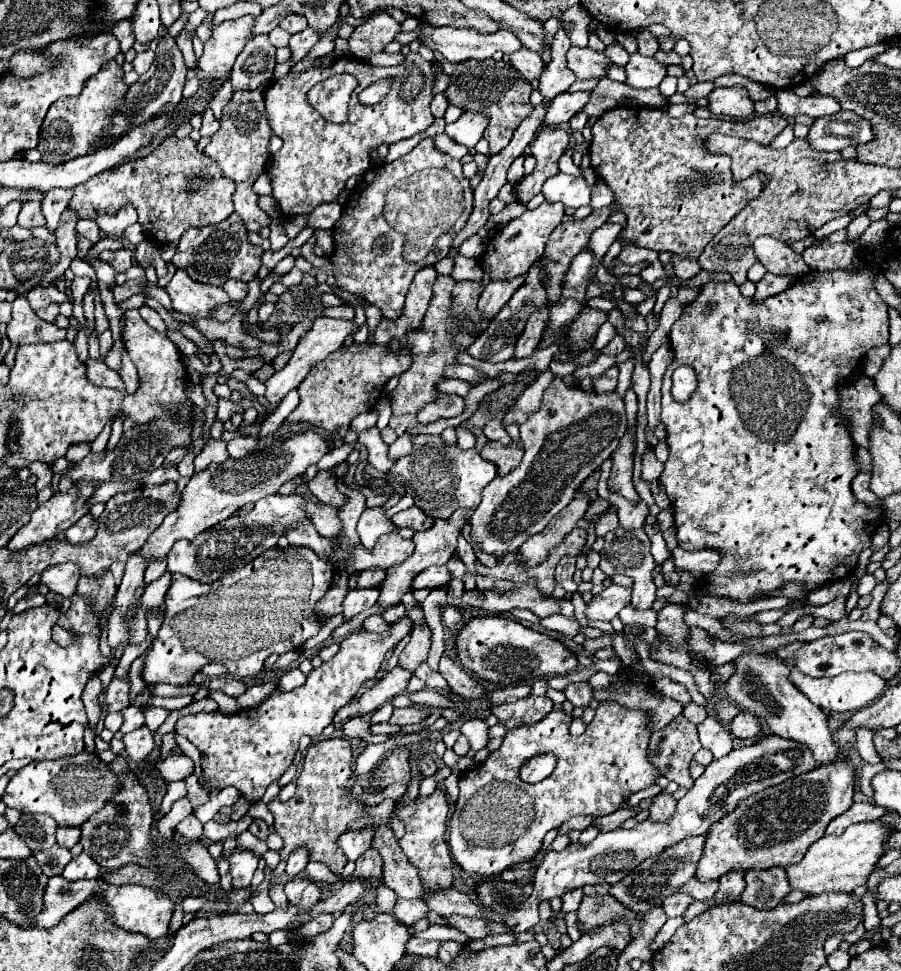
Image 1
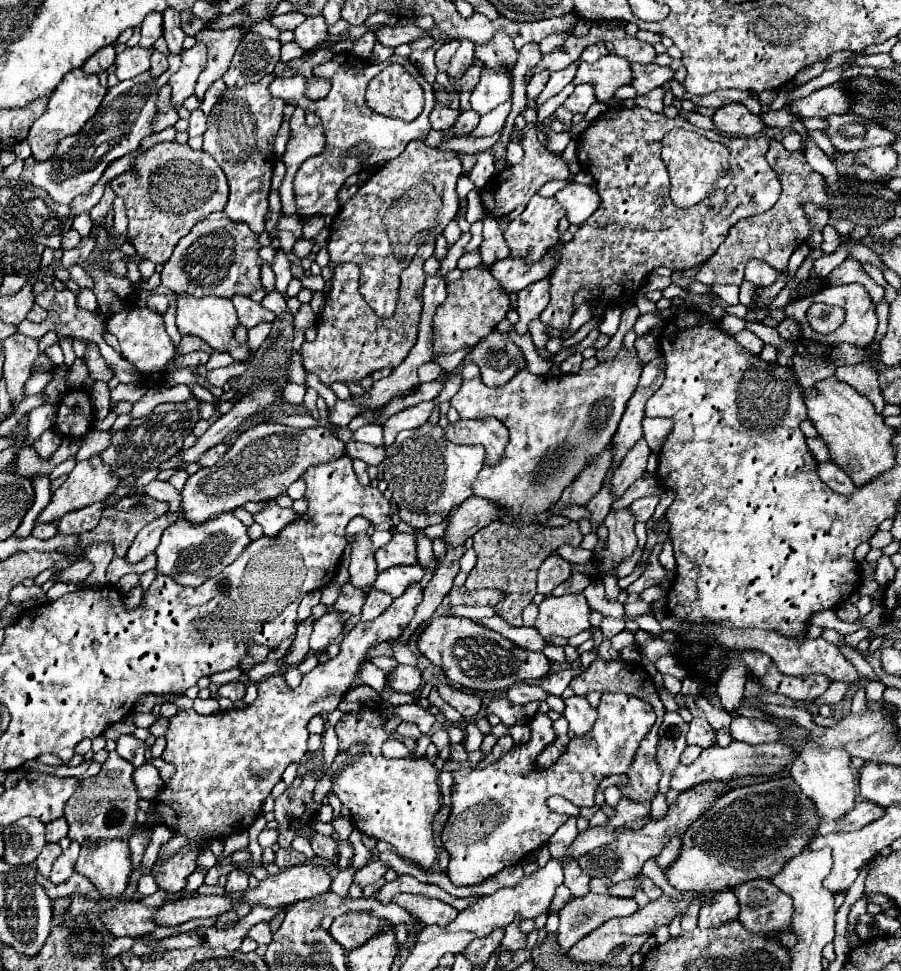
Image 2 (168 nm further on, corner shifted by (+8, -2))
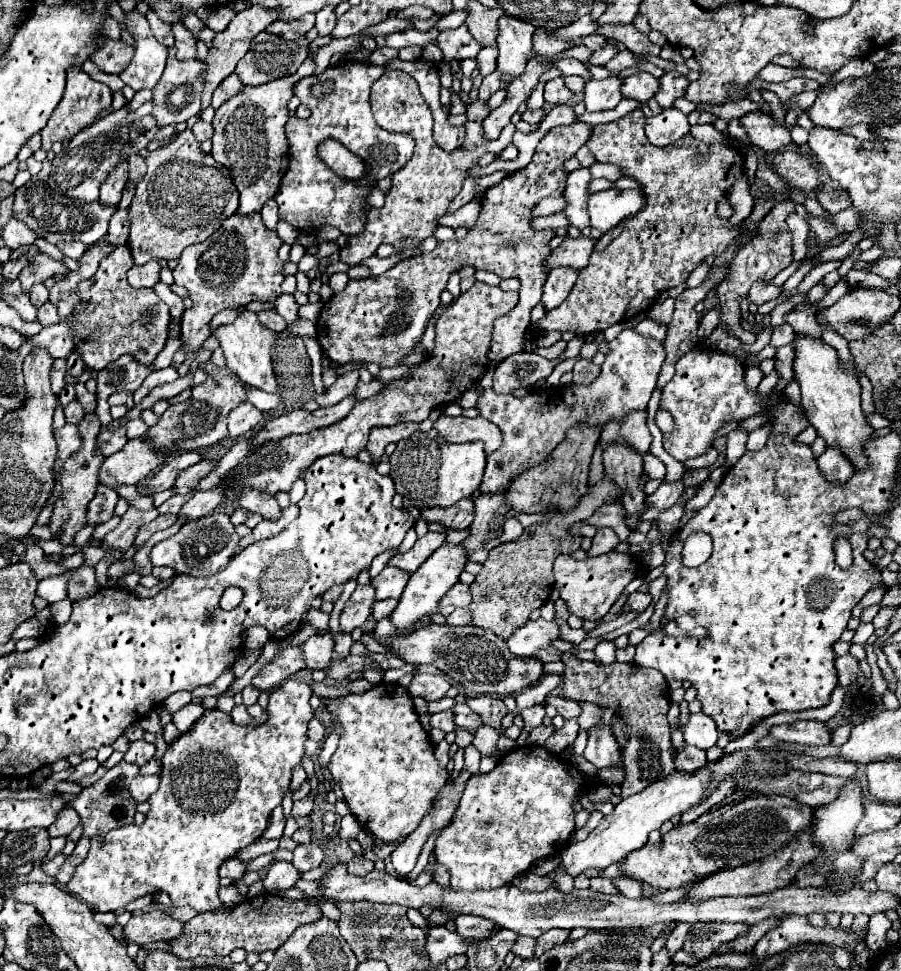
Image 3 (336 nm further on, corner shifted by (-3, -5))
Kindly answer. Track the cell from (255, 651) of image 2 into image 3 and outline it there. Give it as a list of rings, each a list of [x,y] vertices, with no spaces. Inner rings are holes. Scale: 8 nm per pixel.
[[[252,626],[244,632],[244,646],[248,650],[256,650],[256,648],[262,648],[266,642],[268,642],[270,634],[264,626]]]

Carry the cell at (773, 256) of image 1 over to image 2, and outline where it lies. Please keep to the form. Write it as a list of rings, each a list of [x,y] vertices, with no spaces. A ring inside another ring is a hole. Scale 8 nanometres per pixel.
[[[757,259],[749,261],[749,265],[745,269],[745,279],[751,281],[753,285],[757,285],[757,287],[775,283],[779,275],[781,275],[781,271],[771,269],[771,265],[765,265],[765,261],[757,261]]]

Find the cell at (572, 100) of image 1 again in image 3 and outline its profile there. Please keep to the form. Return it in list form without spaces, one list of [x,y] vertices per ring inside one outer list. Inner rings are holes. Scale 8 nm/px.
[[[616,76],[586,82],[586,88],[584,88],[586,110],[588,112],[598,112],[598,110],[616,108],[616,104],[622,100],[620,84],[622,84],[622,78],[616,78]]]

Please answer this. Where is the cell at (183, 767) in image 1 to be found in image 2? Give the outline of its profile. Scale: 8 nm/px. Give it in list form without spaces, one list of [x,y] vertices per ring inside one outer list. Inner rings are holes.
[[[151,763],[137,767],[133,773],[133,781],[139,789],[141,799],[147,799],[147,801],[153,801],[161,793],[161,787],[163,787],[163,779],[159,775],[159,769],[153,767]]]

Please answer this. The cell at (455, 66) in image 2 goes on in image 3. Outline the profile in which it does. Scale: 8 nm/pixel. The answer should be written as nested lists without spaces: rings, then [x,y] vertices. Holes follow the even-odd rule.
[[[497,47],[482,48],[477,56],[477,68],[481,76],[487,76],[496,69]]]

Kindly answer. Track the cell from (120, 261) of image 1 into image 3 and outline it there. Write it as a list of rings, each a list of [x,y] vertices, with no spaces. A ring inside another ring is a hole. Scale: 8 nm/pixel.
[[[156,260],[144,266],[132,266],[128,270],[128,282],[132,288],[152,288],[160,282],[160,270],[162,266]]]

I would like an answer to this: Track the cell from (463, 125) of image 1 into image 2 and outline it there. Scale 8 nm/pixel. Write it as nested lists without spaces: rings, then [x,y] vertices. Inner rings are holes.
[[[485,67],[479,85],[471,93],[471,109],[479,115],[485,115],[509,99],[511,99],[511,73],[493,71]]]

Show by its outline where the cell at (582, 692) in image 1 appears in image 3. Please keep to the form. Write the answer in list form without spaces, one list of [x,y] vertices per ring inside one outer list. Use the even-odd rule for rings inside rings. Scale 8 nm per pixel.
[[[600,722],[590,728],[588,734],[588,746],[582,754],[588,762],[592,762],[596,768],[624,768],[622,764],[622,752],[612,736],[612,728],[604,728]]]

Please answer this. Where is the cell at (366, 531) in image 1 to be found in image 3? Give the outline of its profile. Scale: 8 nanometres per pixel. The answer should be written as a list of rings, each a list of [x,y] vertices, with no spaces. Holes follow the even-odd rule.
[[[372,584],[358,586],[356,592],[346,602],[344,612],[340,614],[340,630],[344,634],[350,634],[354,628],[364,626],[368,616],[370,616],[372,604],[374,604],[374,588],[372,588]]]

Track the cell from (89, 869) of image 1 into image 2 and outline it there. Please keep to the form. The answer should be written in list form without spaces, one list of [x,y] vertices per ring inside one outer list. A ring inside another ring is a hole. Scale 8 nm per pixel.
[[[71,843],[71,847],[55,859],[53,869],[51,869],[51,877],[49,877],[51,883],[55,883],[55,885],[65,883],[75,873],[75,863],[77,863],[77,857],[79,857],[79,849],[81,847],[77,843]]]

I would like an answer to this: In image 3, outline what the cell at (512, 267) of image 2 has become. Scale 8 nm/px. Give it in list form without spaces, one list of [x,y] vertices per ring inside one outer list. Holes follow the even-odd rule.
[[[586,236],[566,238],[556,250],[552,250],[552,254],[546,260],[546,266],[548,268],[570,266],[570,268],[582,270],[588,264],[588,260],[590,260],[594,244],[596,244],[596,240],[594,238],[586,238]]]

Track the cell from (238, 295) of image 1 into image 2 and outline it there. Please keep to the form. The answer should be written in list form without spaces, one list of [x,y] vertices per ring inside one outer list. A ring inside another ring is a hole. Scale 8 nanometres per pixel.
[[[245,295],[233,297],[231,303],[233,303],[235,309],[237,309],[239,323],[245,325],[247,329],[259,325],[261,321],[273,321],[273,319],[275,319],[275,313],[273,313],[273,311],[263,309],[259,303],[255,303],[253,299],[249,299],[249,297],[245,297]]]

